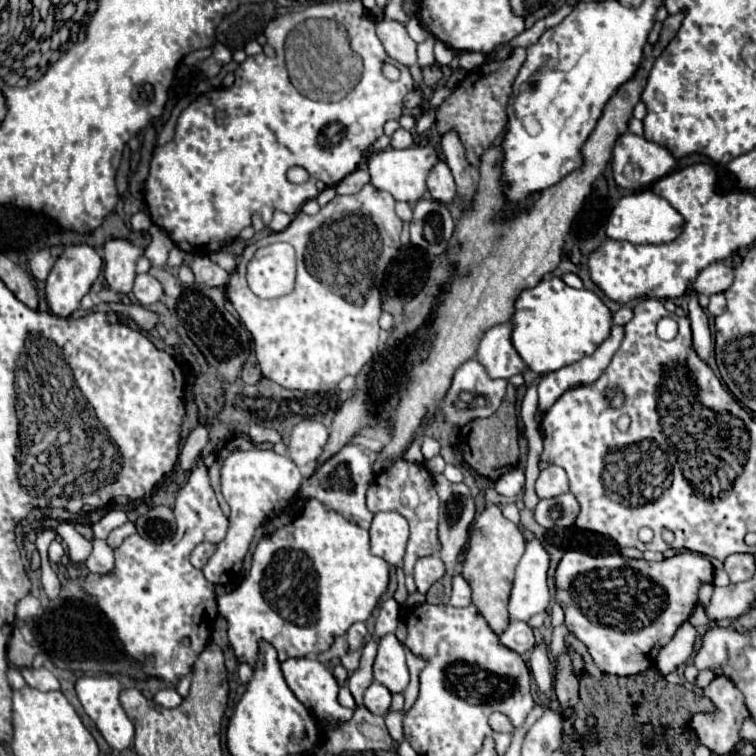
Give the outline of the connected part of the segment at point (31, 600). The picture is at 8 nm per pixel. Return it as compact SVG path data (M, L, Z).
M27 594L25 598L21 598L21 600L17 602L17 618L29 620L29 618L33 618L35 614L39 614L39 600L37 600L35 596Z

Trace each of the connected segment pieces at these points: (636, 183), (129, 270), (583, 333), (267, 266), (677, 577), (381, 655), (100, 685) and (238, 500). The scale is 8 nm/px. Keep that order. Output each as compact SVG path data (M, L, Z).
M625 132L613 148L613 178L621 188L647 188L675 170L671 152L655 142Z
M117 238L103 246L105 252L105 280L111 290L129 294L135 280L135 264L143 254L143 248L129 240Z
M547 276L535 288L525 290L519 296L511 324L513 346L523 362L535 374L549 374L591 356L597 346L611 336L613 314L591 290L575 290L557 276Z
M289 244L261 246L247 264L247 282L261 298L289 294L295 284L295 250Z
M571 550L563 556L555 572L557 602L565 610L565 624L593 656L595 664L605 674L631 676L641 674L655 664L659 650L669 644L677 628L689 620L697 606L697 592L701 584L713 584L713 564L709 558L697 552L675 554L661 562L647 560L629 560L619 554L615 556L589 556L585 552Z
M387 634L387 638L379 640L377 658L373 664L373 676L391 694L405 692L409 684L409 670L405 664L403 644L395 638L395 634Z
M81 676L77 682L75 682L75 690L77 690L77 696L85 708L85 712L89 714L89 718L97 724L99 732L103 734L103 738L107 740L107 744L115 750L125 750L131 746L133 742L133 736L135 736L135 726L133 722L127 718L121 702L119 702L119 692L123 690L121 688L121 682L113 676L109 678L97 678L97 676Z
M237 450L233 452L221 468L221 490L231 506L227 538L217 546L217 552L209 558L203 574L213 584L227 584L235 574L241 572L243 558L249 550L253 534L259 526L265 526L277 514L281 514L287 504L295 498L303 476L297 464L289 456L279 456L273 450Z

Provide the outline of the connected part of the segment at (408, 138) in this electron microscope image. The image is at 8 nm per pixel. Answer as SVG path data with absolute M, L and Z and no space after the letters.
M403 128L395 130L395 134L391 136L391 146L393 148L409 148L411 144L413 144L413 136L411 136L411 132L407 132Z

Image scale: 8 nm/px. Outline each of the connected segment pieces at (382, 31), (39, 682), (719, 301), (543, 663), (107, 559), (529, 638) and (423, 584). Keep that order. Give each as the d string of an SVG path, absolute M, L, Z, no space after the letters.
M383 18L377 24L377 36L385 46L385 52L399 64L411 66L417 62L417 44L411 40L403 24L391 18Z
M39 668L39 670L21 670L25 682L31 686L31 688L37 688L41 692L51 692L51 690L59 690L59 680L45 668Z
M715 294L711 296L711 302L709 302L709 308L707 308L713 316L719 316L725 312L725 296L723 294Z
M535 646L531 654L531 674L539 686L539 698L547 700L553 694L553 674L551 660L547 658L545 646Z
M93 542L93 552L87 558L85 566L93 574L109 574L115 568L113 560L113 550L107 546L107 542Z
M513 620L509 624L509 628L499 636L499 640L503 642L503 646L507 646L519 654L529 652L535 646L535 636L533 636L531 626L527 622L519 622L519 620Z
M437 554L419 558L415 562L415 572L413 572L417 590L421 594L425 594L431 588L433 582L437 582L437 580L443 578L443 574L445 574L445 564L443 564L443 560Z

